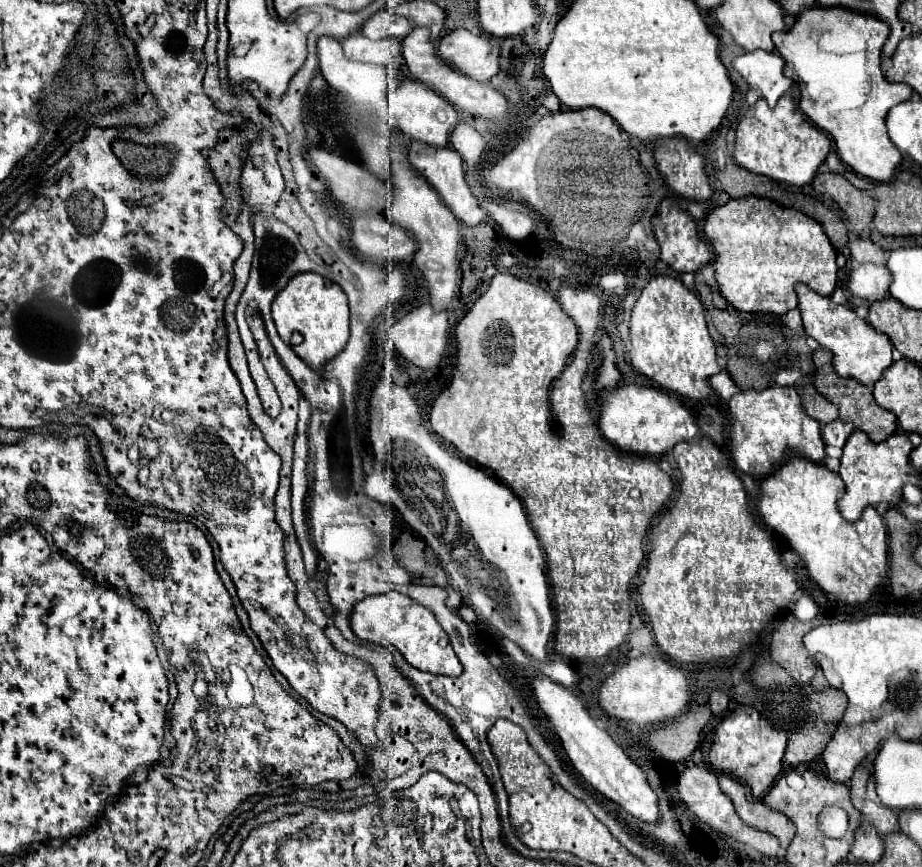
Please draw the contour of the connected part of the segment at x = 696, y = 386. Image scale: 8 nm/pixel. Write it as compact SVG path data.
M652 277L632 309L630 321L630 363L632 367L664 389L680 393L692 401L704 401L712 393L708 377L720 373L716 345L708 333L702 303L680 279Z

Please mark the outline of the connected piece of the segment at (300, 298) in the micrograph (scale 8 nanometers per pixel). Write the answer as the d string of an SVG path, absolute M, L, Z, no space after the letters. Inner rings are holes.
M298 273L272 301L272 317L280 337L288 343L292 331L300 331L304 341L294 351L314 369L322 369L326 361L336 357L348 343L348 297L338 283L326 283L318 273Z

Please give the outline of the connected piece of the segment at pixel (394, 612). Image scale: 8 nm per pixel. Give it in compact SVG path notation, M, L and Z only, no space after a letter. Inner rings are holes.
M386 591L382 595L372 595L356 601L350 615L350 627L358 639L384 647L396 647L404 655L404 659L420 671L450 677L458 677L462 673L462 665L436 615L428 607L412 601L398 591Z

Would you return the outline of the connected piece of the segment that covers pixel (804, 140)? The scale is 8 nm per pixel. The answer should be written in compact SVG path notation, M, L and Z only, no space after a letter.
M784 95L774 109L770 109L764 99L758 99L740 121L736 133L736 163L752 173L772 177L774 181L808 185L830 151L828 135L808 121L810 119L800 113L800 107L788 95Z

